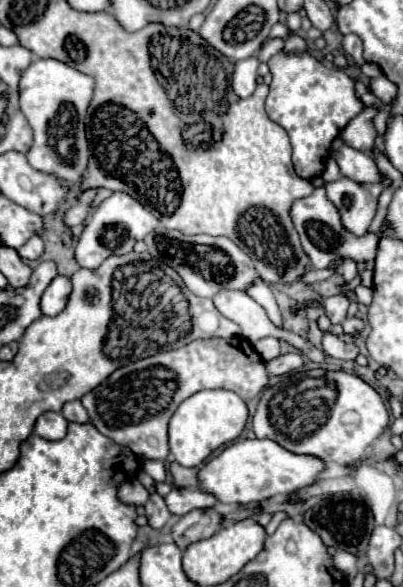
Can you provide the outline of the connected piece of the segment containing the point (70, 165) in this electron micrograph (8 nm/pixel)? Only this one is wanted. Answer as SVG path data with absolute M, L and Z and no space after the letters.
M35 59L21 73L21 111L33 129L33 145L27 161L33 169L53 175L65 187L79 183L87 173L89 143L85 135L85 111L93 97L93 79L61 61Z

